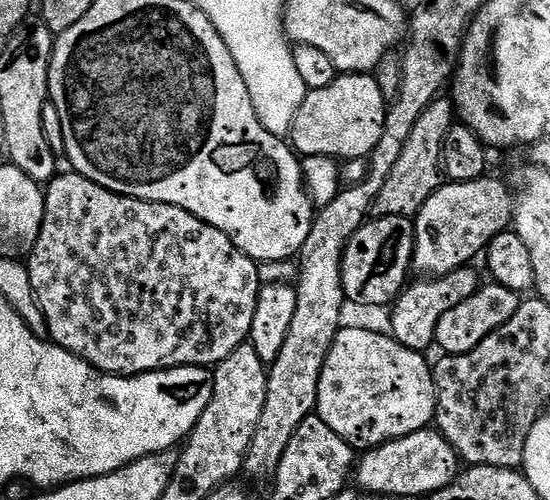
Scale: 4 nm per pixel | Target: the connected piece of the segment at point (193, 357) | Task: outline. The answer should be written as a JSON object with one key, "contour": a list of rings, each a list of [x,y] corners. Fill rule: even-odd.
{"contour":[[[62,171],[49,182],[44,189],[46,210],[36,247],[28,258],[31,290],[42,309],[44,327],[53,344],[64,347],[80,359],[100,370],[101,373],[113,373],[120,377],[137,377],[139,373],[157,373],[160,369],[178,369],[181,365],[201,365],[213,367],[223,361],[236,347],[240,347],[249,338],[252,327],[252,315],[256,315],[256,303],[260,288],[259,262],[240,252],[216,227],[204,223],[196,215],[184,211],[175,205],[165,205],[155,201],[141,201],[135,197],[122,197],[119,193],[100,187],[92,179],[81,177],[73,171]]]}

